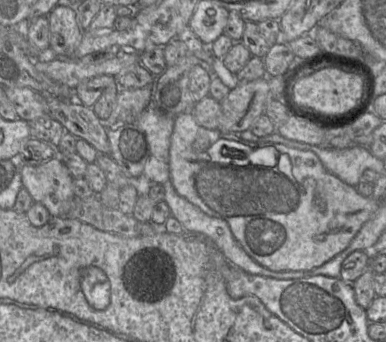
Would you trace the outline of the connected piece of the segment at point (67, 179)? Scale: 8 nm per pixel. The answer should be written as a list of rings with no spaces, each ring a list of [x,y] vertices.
[[[55,156],[38,166],[19,165],[23,187],[36,203],[42,204],[51,217],[65,217],[75,198],[74,177]]]

